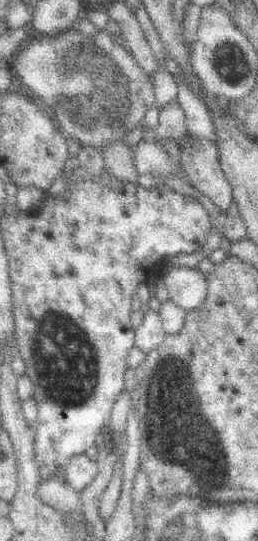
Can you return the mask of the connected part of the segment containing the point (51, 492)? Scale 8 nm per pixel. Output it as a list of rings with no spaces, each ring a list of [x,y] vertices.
[[[40,478],[37,482],[35,497],[39,497],[41,503],[61,513],[81,508],[80,494],[76,493],[67,484],[59,483],[53,478]]]

